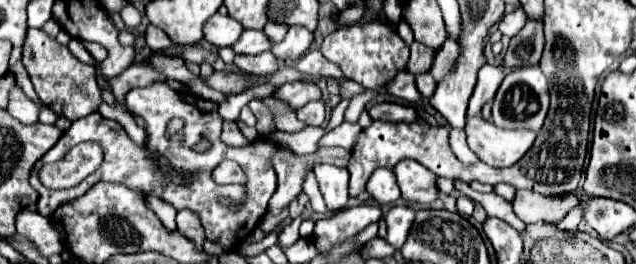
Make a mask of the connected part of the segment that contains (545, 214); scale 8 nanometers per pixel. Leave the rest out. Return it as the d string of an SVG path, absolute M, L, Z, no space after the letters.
M578 189L574 195L566 195L560 199L548 199L538 193L530 191L518 191L512 205L514 213L524 221L524 223L536 223L536 221L552 221L558 223L564 219L564 215L576 205L582 203L584 191Z

